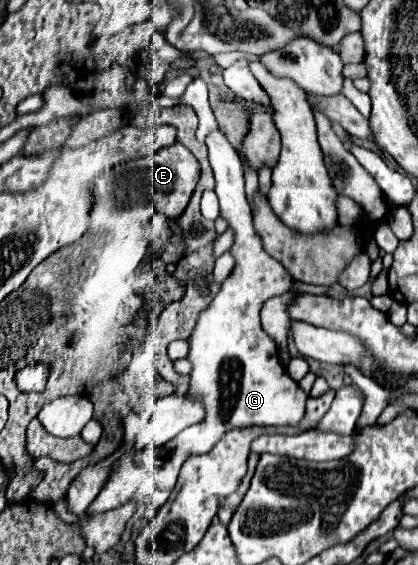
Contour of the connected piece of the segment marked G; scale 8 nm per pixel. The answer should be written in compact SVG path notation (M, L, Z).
M221 132L209 134L207 146L209 162L215 174L215 192L219 196L221 218L235 236L229 250L235 258L235 268L225 278L211 304L199 312L195 330L189 338L187 360L191 362L191 382L187 394L203 404L205 418L179 432L171 440L173 446L159 446L153 452L153 458L145 458L141 452L133 458L135 466L145 466L147 474L157 480L159 490L169 490L169 486L173 490L181 464L189 456L207 454L207 450L211 450L211 446L215 446L215 442L219 442L219 438L231 430L247 426L297 426L305 418L307 394L285 372L275 342L265 334L259 322L263 300L285 294L291 288L291 276L281 262L263 250L261 240L253 230L251 206L245 198L245 180L239 154Z

